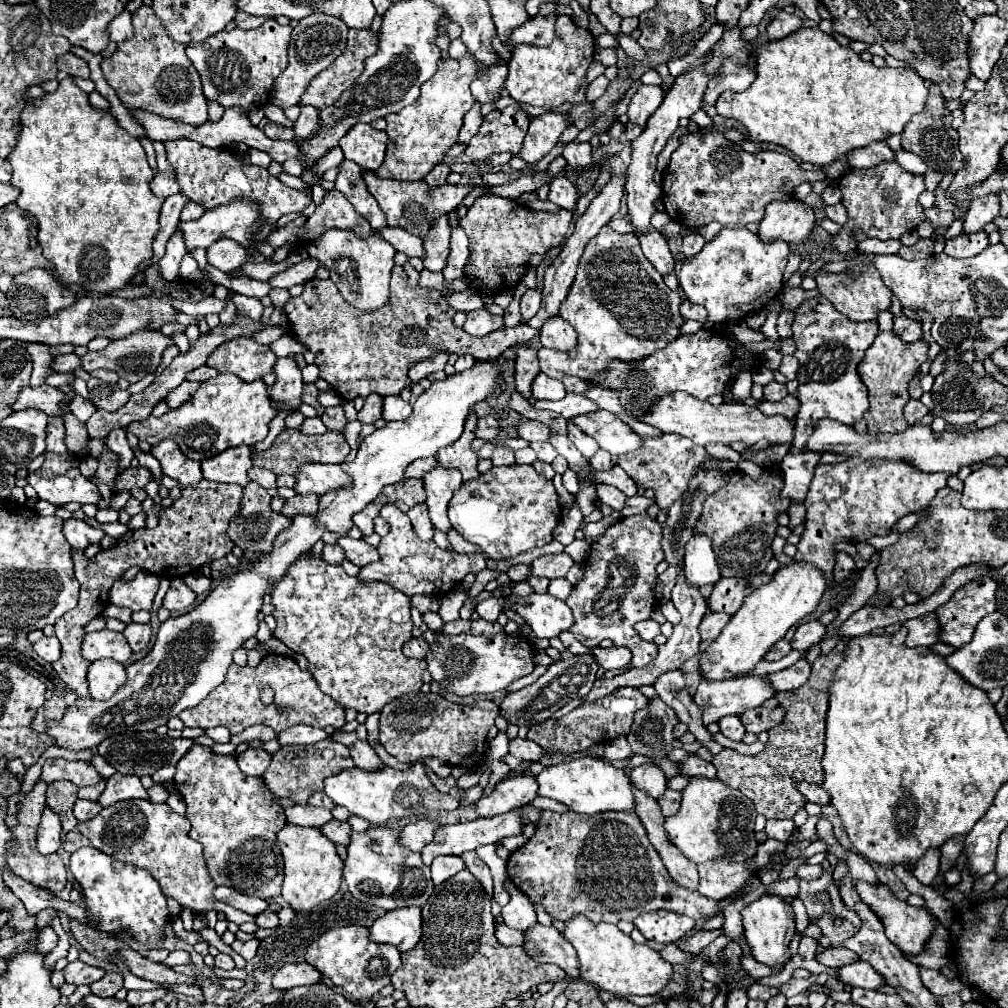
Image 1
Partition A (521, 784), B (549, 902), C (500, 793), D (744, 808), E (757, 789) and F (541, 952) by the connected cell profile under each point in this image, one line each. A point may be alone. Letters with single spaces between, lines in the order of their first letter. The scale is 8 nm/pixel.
A C
B
D
E
F

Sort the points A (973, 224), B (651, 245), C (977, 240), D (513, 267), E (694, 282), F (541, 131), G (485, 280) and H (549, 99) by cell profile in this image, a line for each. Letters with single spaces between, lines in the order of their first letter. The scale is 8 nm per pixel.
A
B
C
D G
E
F
H

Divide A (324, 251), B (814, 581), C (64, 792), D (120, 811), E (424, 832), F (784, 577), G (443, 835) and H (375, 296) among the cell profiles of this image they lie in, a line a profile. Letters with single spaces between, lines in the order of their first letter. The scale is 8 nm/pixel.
A H
B F
C
D
E
G

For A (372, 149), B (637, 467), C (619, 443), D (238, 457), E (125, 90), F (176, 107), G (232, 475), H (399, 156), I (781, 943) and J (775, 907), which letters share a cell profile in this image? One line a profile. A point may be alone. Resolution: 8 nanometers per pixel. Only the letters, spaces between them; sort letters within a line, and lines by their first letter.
A
B
C
D G
E F
H
I J

